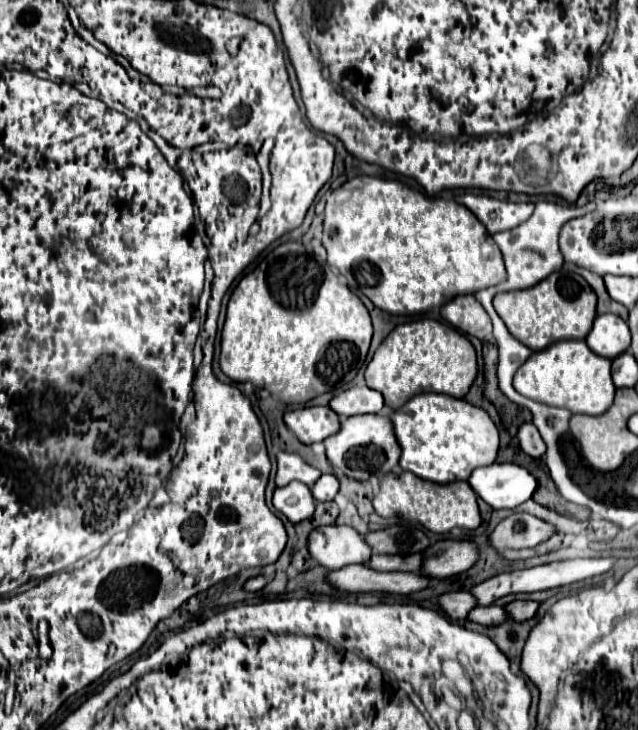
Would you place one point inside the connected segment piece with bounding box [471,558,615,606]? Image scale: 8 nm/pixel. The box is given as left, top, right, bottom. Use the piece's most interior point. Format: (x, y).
(556, 574)

